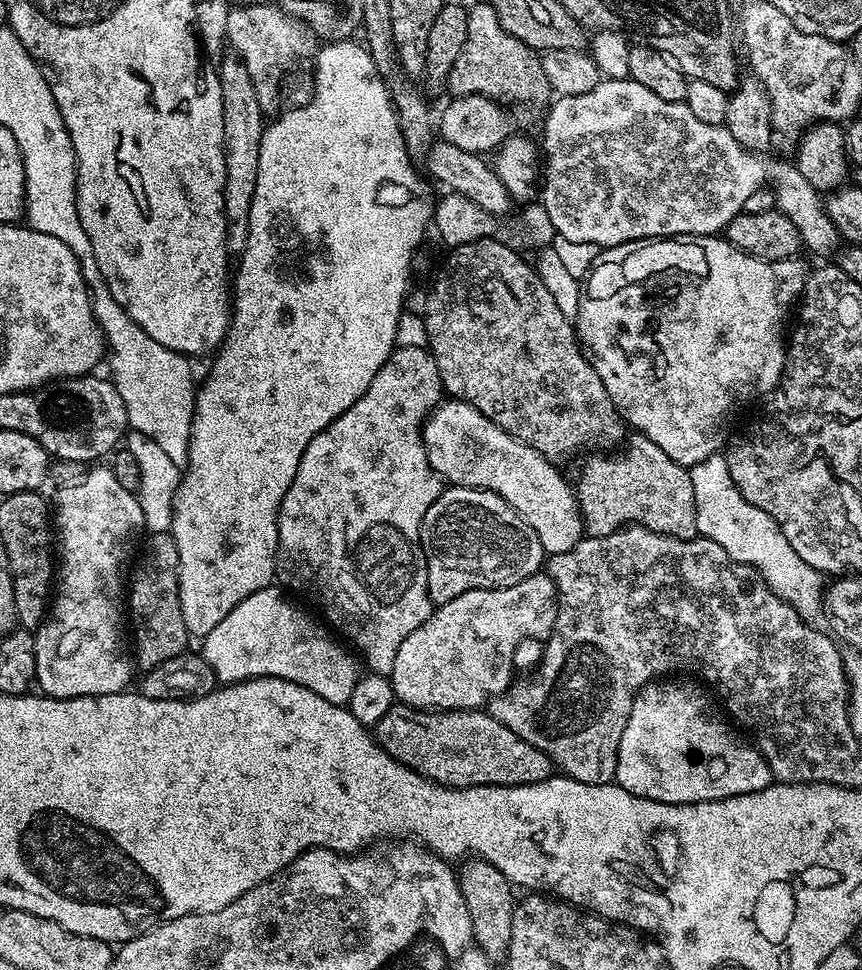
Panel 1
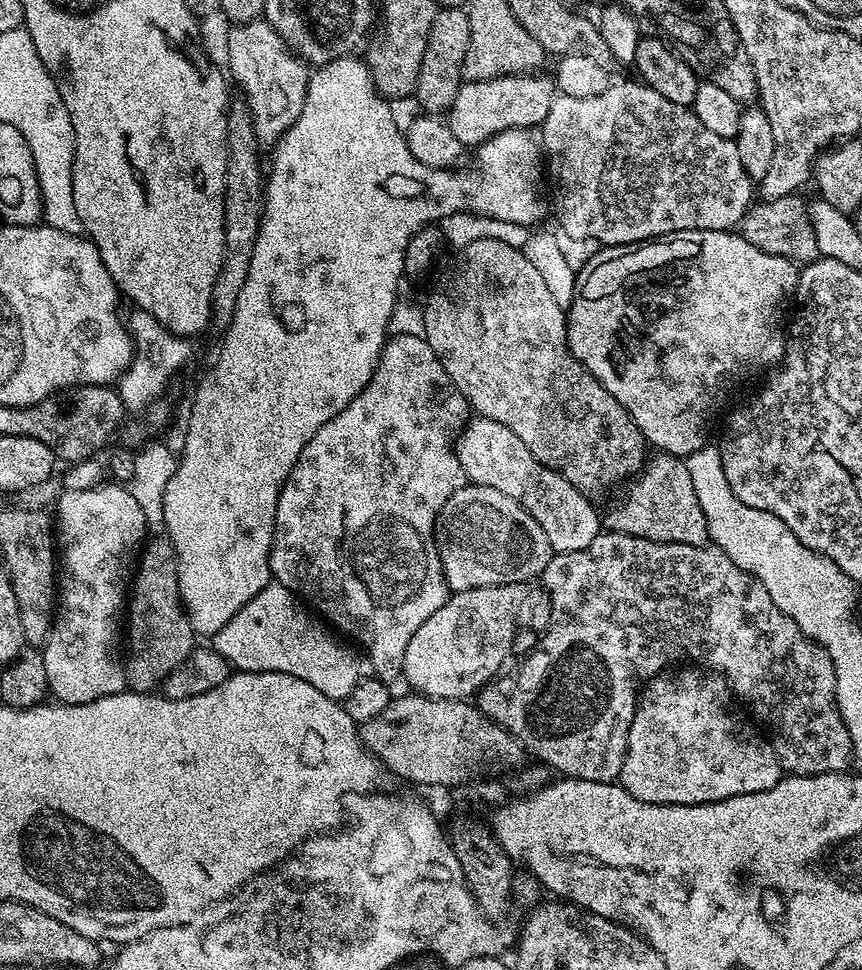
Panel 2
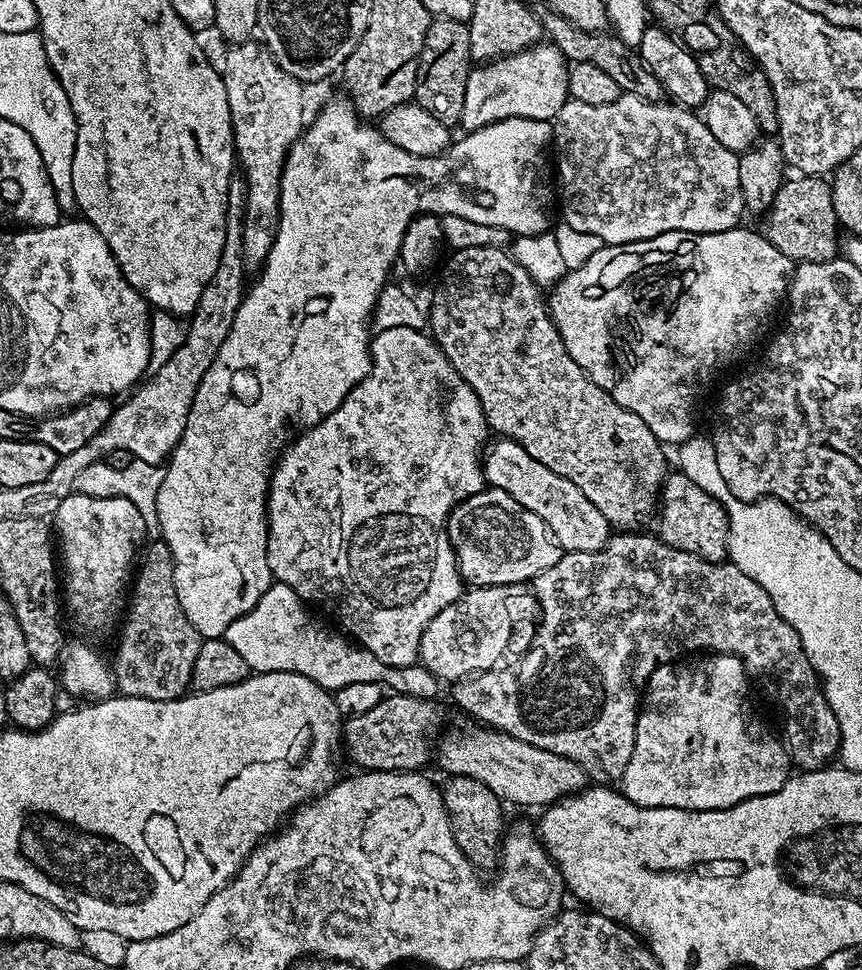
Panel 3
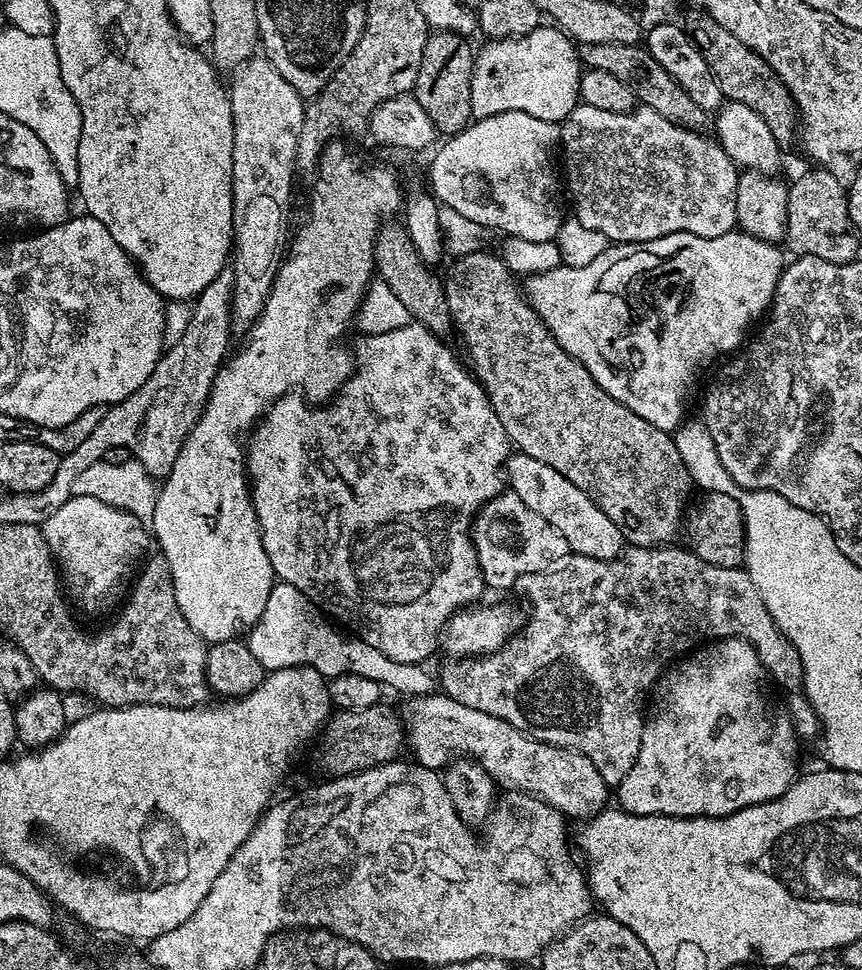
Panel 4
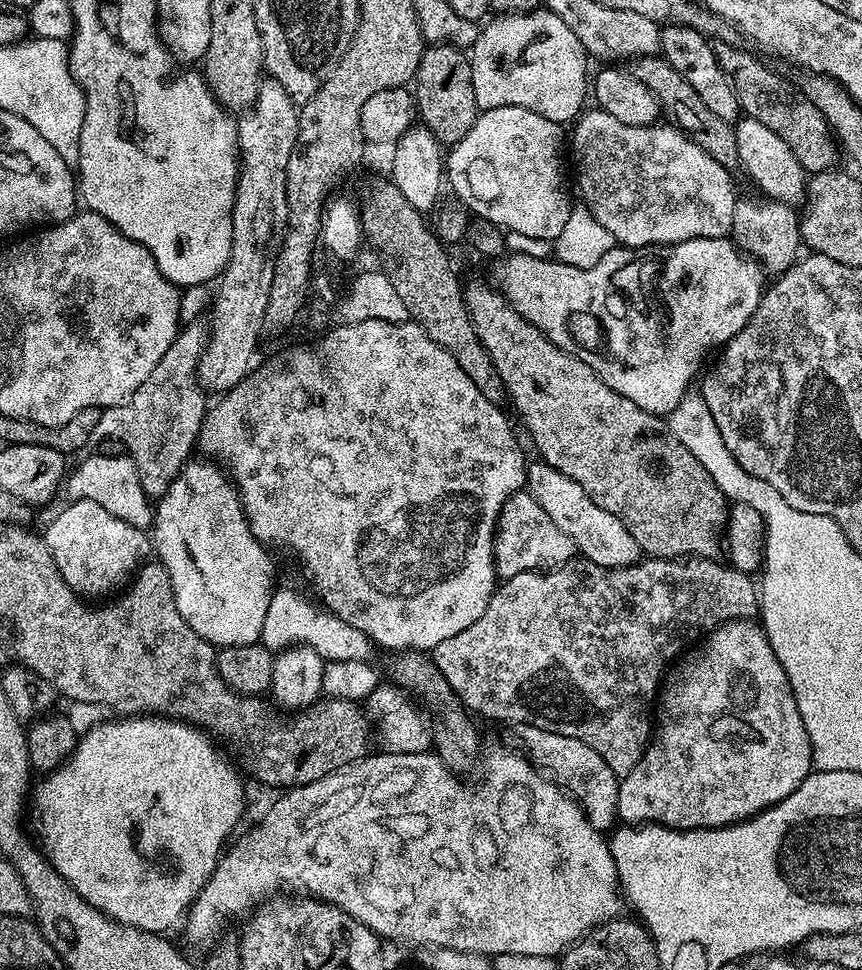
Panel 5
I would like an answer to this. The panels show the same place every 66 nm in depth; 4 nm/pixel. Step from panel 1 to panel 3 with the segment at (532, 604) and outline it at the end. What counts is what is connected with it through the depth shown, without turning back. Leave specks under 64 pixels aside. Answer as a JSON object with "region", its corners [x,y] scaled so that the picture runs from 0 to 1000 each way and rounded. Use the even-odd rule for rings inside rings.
{"region":[[[584,602],[582,604],[568,604],[558,606],[548,604],[531,615],[526,623],[517,625],[503,638],[497,642],[494,649],[487,659],[487,671],[485,673],[486,684],[499,691],[506,700],[512,703],[532,703],[541,701],[545,697],[551,697],[553,693],[565,693],[574,690],[575,685],[585,676],[585,671],[589,668],[589,663],[594,660],[594,630],[599,627],[599,622],[603,619],[606,610],[602,602]]]}

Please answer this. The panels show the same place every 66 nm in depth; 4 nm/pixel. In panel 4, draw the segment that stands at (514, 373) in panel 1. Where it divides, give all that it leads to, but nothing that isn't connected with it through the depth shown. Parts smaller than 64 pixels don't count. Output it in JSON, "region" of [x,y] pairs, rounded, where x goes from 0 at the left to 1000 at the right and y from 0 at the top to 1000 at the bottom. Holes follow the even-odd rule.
{"region":[[[560,258],[528,265],[523,269],[524,277],[521,278],[520,286],[517,284],[514,286],[513,292],[515,306],[524,325],[528,341],[530,343],[534,341],[534,346],[538,349],[539,357],[543,358],[544,372],[542,371],[542,374],[552,391],[557,393],[557,397],[561,399],[568,419],[573,423],[573,427],[578,427],[578,435],[582,435],[593,457],[615,472],[633,476],[633,480],[647,485],[647,489],[652,489],[661,497],[666,497],[666,501],[671,501],[671,505],[680,508],[696,523],[698,530],[703,530],[703,534],[708,534],[708,538],[712,538],[712,542],[719,544],[719,548],[730,562],[739,565],[763,565],[778,562],[783,558],[780,556],[788,548],[790,552],[791,537],[796,532],[794,519],[798,515],[798,506],[805,503],[804,494],[799,491],[798,485],[787,468],[783,453],[776,446],[763,443],[763,439],[754,439],[754,435],[749,435],[749,431],[740,431],[740,427],[735,427],[735,423],[722,419],[722,414],[708,410],[708,406],[703,406],[703,402],[698,402],[698,398],[694,398],[694,394],[689,394],[684,381],[680,381],[680,377],[672,375],[665,367],[657,365],[657,361],[652,361],[652,357],[647,357],[647,353],[640,347],[638,340],[629,332],[629,328],[624,328],[616,312],[606,304],[606,293],[601,285],[585,272],[579,263],[570,264],[567,260]]]}

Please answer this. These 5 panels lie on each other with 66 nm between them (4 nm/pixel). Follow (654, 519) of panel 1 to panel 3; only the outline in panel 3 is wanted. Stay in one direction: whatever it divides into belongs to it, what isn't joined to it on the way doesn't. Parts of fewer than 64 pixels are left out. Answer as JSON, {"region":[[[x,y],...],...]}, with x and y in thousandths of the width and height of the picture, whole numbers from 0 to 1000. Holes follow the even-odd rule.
{"region":[[[780,485],[771,491],[763,516],[765,536],[763,556],[769,561],[796,567],[796,571],[805,571],[829,581],[836,580],[843,574],[845,527],[828,512],[819,509],[814,501],[805,501],[805,497],[800,497],[794,487]]]}

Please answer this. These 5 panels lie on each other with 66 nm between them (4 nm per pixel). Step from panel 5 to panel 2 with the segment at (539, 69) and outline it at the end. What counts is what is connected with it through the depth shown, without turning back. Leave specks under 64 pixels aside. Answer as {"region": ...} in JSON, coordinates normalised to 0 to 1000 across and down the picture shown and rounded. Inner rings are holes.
{"region":[[[628,76],[574,78],[567,82],[545,82],[535,86],[524,110],[517,116],[517,126],[527,134],[527,142],[536,151],[556,151],[573,138],[593,132],[622,132],[630,129],[638,109],[647,98],[639,81]]]}

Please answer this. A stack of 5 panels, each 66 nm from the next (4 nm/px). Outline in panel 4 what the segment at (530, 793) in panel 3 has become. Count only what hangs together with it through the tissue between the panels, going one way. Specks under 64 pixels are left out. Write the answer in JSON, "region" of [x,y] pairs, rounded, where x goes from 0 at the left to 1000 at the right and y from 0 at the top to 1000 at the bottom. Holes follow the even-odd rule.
{"region":[[[514,713],[472,719],[469,726],[464,739],[469,744],[472,770],[479,775],[479,782],[494,793],[509,795],[528,782],[545,780],[581,811],[622,819],[637,832],[661,843],[691,841],[706,828],[708,810],[694,797],[689,786],[677,777],[613,759],[592,745],[537,728]]]}

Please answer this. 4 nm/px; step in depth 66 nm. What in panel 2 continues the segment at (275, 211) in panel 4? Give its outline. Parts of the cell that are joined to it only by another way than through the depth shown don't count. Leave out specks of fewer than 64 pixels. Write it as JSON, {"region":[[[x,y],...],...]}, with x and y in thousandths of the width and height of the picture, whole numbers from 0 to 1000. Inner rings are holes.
{"region":[[[298,19],[295,21],[287,21],[283,25],[275,25],[273,27],[266,28],[265,33],[265,70],[263,73],[267,75],[269,73],[268,81],[271,84],[274,81],[274,87],[278,90],[277,98],[281,100],[284,107],[288,108],[290,118],[292,119],[292,129],[297,135],[297,141],[302,146],[305,146],[307,149],[316,151],[319,149],[320,145],[324,144],[327,138],[332,138],[332,134],[336,134],[336,130],[341,130],[341,126],[346,122],[346,118],[350,118],[350,109],[355,105],[355,97],[357,96],[357,79],[360,77],[358,71],[354,69],[352,65],[346,61],[342,54],[339,51],[329,46],[329,40],[311,26],[311,22],[305,19]]]}

